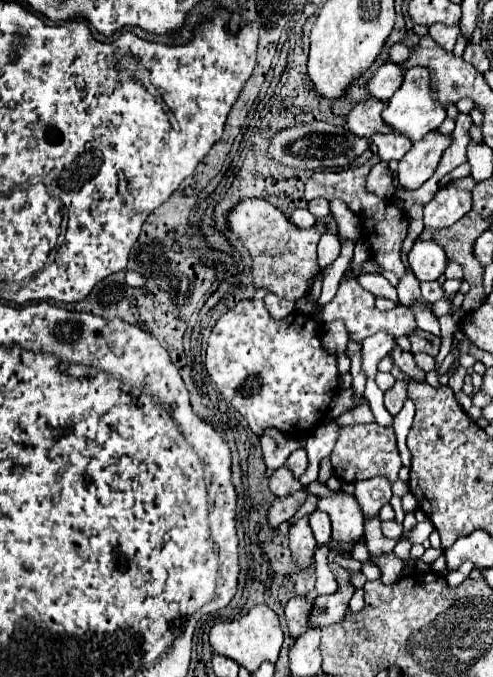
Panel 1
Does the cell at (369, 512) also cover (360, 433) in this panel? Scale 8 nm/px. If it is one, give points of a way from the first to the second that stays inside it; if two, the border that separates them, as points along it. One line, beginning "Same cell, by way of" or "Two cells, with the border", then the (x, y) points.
Two cells, with the border (354, 483), (363, 480), (369, 480), (369, 478), (385, 477), (392, 484)

